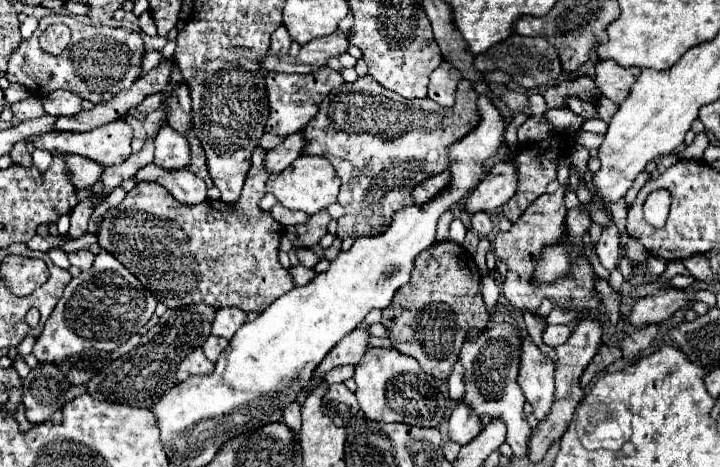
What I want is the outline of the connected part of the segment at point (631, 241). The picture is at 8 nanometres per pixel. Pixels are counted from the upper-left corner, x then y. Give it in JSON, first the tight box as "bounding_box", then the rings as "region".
{"bounding_box":[624,235,648,263],"region":[[[628,235],[628,243],[626,243],[626,247],[624,247],[624,253],[626,253],[626,257],[630,257],[634,263],[642,263],[642,261],[648,257],[648,253],[646,253],[644,247],[640,245],[640,241],[634,239],[632,235]]]}

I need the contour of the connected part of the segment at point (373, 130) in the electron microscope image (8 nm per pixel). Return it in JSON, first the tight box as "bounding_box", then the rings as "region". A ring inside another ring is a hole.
{"bounding_box":[302,75,478,239],"region":[[[370,75],[358,77],[354,83],[342,83],[340,87],[332,89],[320,103],[318,113],[302,129],[302,135],[306,139],[302,153],[326,157],[342,179],[338,203],[346,209],[346,215],[338,219],[336,235],[342,239],[378,235],[382,233],[382,229],[386,229],[386,225],[390,225],[392,213],[414,203],[410,197],[410,185],[418,185],[418,181],[424,181],[424,177],[444,171],[448,165],[448,145],[462,139],[462,135],[466,135],[468,129],[474,129],[474,123],[478,123],[476,97],[478,95],[472,93],[472,83],[466,79],[462,79],[462,83],[458,85],[456,103],[450,109],[438,105],[428,97],[406,101],[398,93],[378,85]]]}

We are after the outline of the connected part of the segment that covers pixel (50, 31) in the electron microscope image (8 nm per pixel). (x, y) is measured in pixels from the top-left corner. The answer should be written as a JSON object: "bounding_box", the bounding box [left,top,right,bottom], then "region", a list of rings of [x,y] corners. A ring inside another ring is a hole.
{"bounding_box":[40,23,70,55],"region":[[[54,23],[40,35],[40,45],[52,55],[58,55],[68,45],[68,41],[70,41],[70,29],[64,23]]]}

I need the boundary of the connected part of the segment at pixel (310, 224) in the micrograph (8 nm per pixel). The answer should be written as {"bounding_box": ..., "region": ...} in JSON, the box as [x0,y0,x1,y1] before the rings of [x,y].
{"bounding_box":[286,211,330,249],"region":[[[318,211],[318,213],[314,213],[310,217],[310,221],[306,221],[306,225],[286,227],[286,237],[292,241],[294,247],[306,247],[306,249],[310,249],[326,233],[328,223],[330,223],[328,211]]]}

